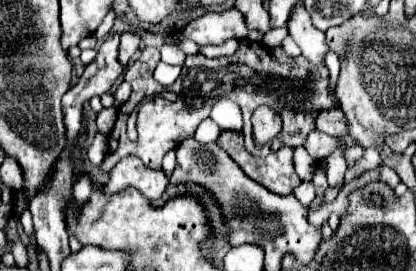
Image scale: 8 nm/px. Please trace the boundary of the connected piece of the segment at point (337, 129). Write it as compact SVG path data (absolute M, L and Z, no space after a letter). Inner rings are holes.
M340 108L326 110L324 114L320 114L320 118L316 120L316 126L318 126L318 130L322 130L330 136L346 136L348 134L348 120Z

